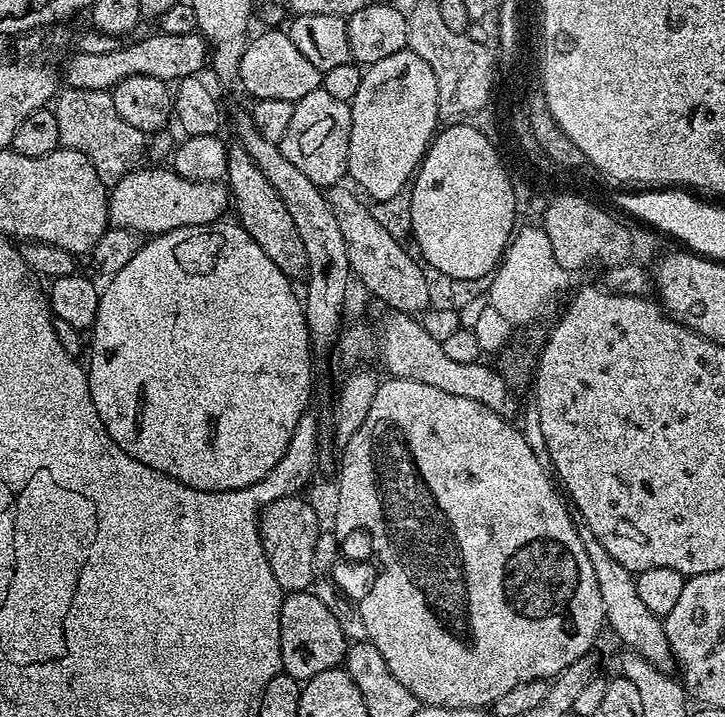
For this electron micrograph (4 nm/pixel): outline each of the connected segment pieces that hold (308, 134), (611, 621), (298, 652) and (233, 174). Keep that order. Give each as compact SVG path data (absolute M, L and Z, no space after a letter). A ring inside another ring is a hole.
M321 86L301 100L294 103L294 115L290 117L290 126L280 139L280 149L293 166L298 166L310 182L322 190L341 183L348 171L348 151L350 150L350 126L352 125L352 106L349 102L338 102L338 98L326 94Z
M583 522L577 525L579 537L586 549L587 557L594 569L594 578L598 582L598 591L602 593L602 606L604 607L604 618L609 629L616 631L616 636L635 655L641 656L646 662L650 662L658 670L671 673L674 668L670 642L664 633L664 621L659 616L650 614L649 608L638 598L638 590L633 573L615 562L610 554L606 553L605 547L594 537Z
M312 590L285 595L280 607L280 649L282 669L287 675L303 682L314 678L314 674L322 674L322 670L341 667L345 653L340 649L343 636L342 626Z
M239 142L233 143L228 150L228 174L226 187L230 193L230 204L236 208L235 219L240 227L250 234L258 246L266 253L266 258L282 270L289 280L293 282L303 281L308 274L308 263L306 262L306 246L302 246L302 238L298 235L298 229L290 219L290 210L286 210L282 198L278 198L278 190L270 186L270 178L254 166L254 158L246 154L246 150Z

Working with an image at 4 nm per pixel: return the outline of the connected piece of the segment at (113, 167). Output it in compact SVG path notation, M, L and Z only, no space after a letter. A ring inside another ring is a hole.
M65 87L55 97L54 111L58 118L61 145L86 154L86 158L90 158L90 166L98 170L98 178L102 178L104 184L111 186L118 183L127 172L133 171L143 161L140 159L144 152L146 156L146 134L130 126L130 122L123 120L122 114L114 110L111 91Z

